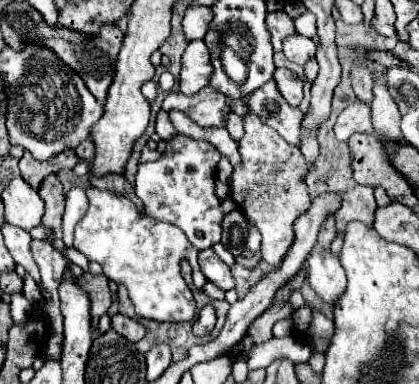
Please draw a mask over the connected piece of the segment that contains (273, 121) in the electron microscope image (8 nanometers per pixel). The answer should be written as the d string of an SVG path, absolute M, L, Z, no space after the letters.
M268 81L252 93L250 109L262 117L266 125L274 127L288 145L300 147L300 121L304 113L282 101L282 95L278 93L274 81Z

